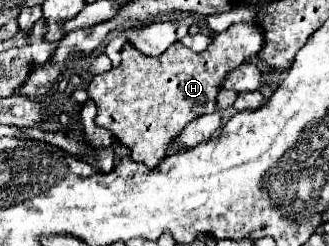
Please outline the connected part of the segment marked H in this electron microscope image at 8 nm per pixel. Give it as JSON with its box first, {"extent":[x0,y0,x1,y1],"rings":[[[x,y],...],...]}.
{"extent":[88,22,262,168],"rings":[[[238,22],[216,34],[210,48],[192,52],[180,42],[162,56],[144,56],[132,44],[122,48],[122,64],[106,74],[98,74],[88,84],[88,94],[96,102],[96,126],[106,128],[130,150],[134,162],[155,168],[166,157],[170,142],[188,122],[216,110],[216,94],[224,76],[262,50],[262,32],[256,24]]]}

